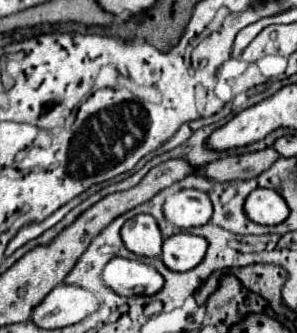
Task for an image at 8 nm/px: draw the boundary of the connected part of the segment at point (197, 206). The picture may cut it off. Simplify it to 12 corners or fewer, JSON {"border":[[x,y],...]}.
{"border":[[199,189],[177,191],[163,203],[179,229],[209,223],[213,205]]}

